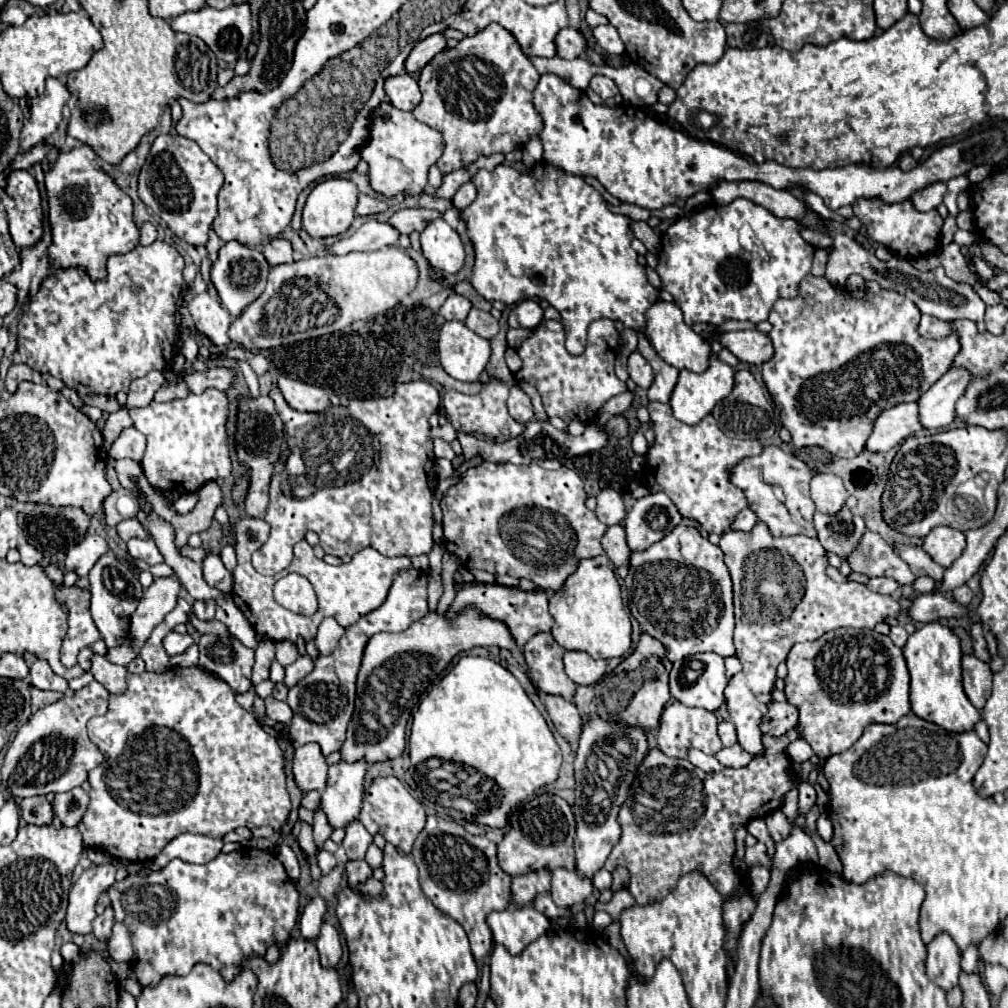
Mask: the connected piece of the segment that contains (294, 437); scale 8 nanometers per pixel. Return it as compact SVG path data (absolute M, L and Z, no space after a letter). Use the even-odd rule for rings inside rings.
M419 380L419 382L407 382L407 384L399 384L395 394L389 396L389 398L381 398L379 400L379 414L375 414L375 400L351 400L347 406L331 406L327 408L327 416L325 414L311 414L311 412L299 412L299 410L293 410L281 390L275 386L273 382L273 388L269 392L269 396L273 398L275 402L275 408L279 410L279 418L283 420L283 426L285 426L285 434L287 434L287 444L291 448L291 454L287 458L287 464L285 464L285 472L289 476L283 476L281 484L271 484L269 488L269 506L267 506L267 514L265 514L265 522L271 526L271 536L269 540L265 542L265 546L261 546L255 554L253 554L253 566L257 572L261 574L277 574L277 572L283 572L289 564L291 564L291 552L293 552L293 546L295 542L303 540L305 538L305 532L313 530L319 534L321 538L321 548L325 550L325 554L331 554L331 556L353 556L357 554L359 550L371 546L375 548L379 554L383 556L417 556L417 554L429 554L431 548L433 548L433 508L431 508L431 502L433 502L433 492L437 488L437 476L435 476L435 470L433 470L433 462L435 462L435 456L433 456L433 440L431 440L431 426L427 422L427 418L439 410L439 392L435 390L435 386L427 380ZM375 418L381 418L381 426L379 422L375 422ZM361 478L361 488L355 488L355 482L359 482Z

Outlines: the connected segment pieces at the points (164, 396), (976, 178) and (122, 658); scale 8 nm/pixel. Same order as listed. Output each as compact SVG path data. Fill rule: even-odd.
M179 380L179 382L169 382L167 386L161 386L155 392L155 400L157 402L169 402L175 398L187 398L191 394L191 390L187 390L187 382Z
M975 166L975 168L971 168L969 172L967 172L967 178L969 178L969 182L971 184L979 184L979 182L983 182L987 176L991 174L991 166Z
M115 648L115 650L109 650L107 652L107 658L111 660L112 663L127 666L133 658L138 657L138 654L136 652L133 652L133 650L129 650L129 648Z

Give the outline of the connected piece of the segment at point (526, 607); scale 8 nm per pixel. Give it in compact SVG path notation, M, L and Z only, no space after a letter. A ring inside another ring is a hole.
M467 582L467 584L463 584L463 586L457 590L457 596L455 596L453 604L449 606L449 612L447 612L447 614L449 614L449 620L451 620L457 610L461 610L461 608L473 604L473 606L477 606L481 612L485 612L487 616L497 618L497 620L503 620L503 622L509 626L509 630L511 630L511 634L513 634L517 646L523 648L535 634L539 634L539 632L549 632L549 630L551 630L553 618L551 618L551 614L549 614L549 610L547 610L547 602L549 602L549 598L547 598L547 594L545 594L543 590L523 592L523 590L519 590L519 588L509 588L509 586L499 586L499 584Z

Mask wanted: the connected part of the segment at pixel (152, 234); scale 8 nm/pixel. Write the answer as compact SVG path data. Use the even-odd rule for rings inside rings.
M143 222L143 226L139 228L139 234L141 234L139 242L143 246L149 246L149 244L153 244L157 240L157 228L151 222Z

